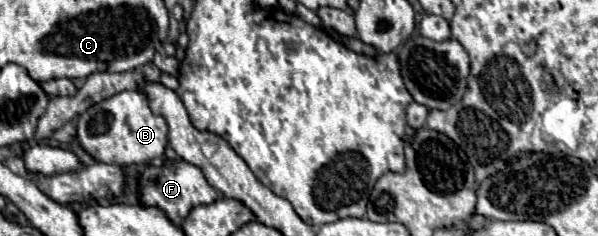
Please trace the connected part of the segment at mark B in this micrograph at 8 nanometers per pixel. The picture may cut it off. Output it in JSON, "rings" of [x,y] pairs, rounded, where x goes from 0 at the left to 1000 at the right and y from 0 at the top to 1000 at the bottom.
{"rings":[[[221,381],[177,415],[167,441],[157,441],[144,475],[137,475],[130,492],[130,542],[124,585],[161,686],[214,703],[268,678],[281,610],[278,576],[281,576],[278,508],[251,466],[247,415],[237,390]]]}

